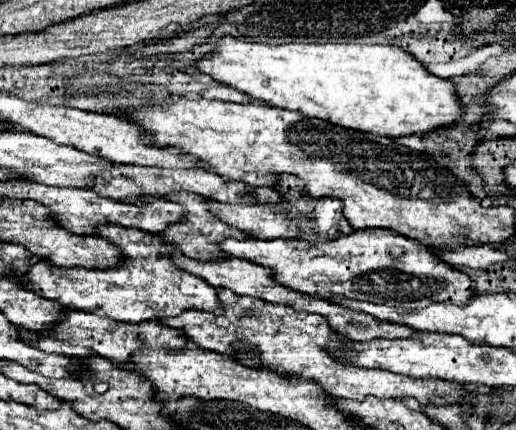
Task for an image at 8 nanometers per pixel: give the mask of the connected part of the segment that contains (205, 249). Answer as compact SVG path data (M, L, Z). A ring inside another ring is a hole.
M180 191L180 193L172 193L168 195L166 199L186 207L186 213L180 217L178 223L170 223L170 227L166 227L162 233L158 233L158 237L164 241L164 243L170 243L174 245L178 251L182 251L184 255L190 255L194 259L214 259L214 255L224 255L222 251L216 251L214 243L218 243L218 239L224 239L226 235L234 235L234 237L240 237L244 239L246 233L244 231L238 231L226 223L222 223L218 217L214 217L208 207L204 205L204 199L200 195L194 195L194 193L186 193L186 191Z

